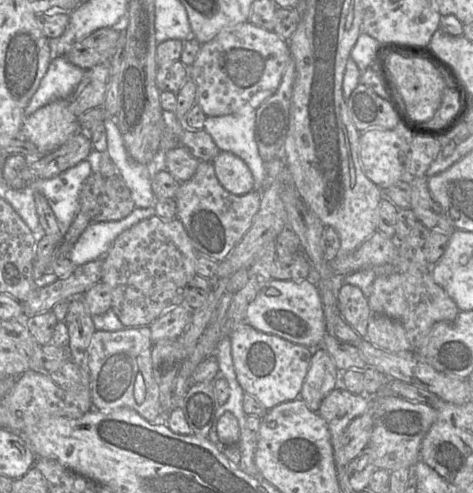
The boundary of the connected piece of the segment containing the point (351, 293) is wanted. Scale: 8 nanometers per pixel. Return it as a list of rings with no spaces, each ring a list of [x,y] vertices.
[[[342,284],[338,287],[336,299],[343,319],[361,338],[365,338],[372,311],[362,290],[352,284]]]

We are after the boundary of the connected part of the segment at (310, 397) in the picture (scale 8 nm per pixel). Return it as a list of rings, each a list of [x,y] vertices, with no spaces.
[[[315,348],[299,396],[310,410],[318,412],[322,400],[335,388],[337,372],[328,352]]]

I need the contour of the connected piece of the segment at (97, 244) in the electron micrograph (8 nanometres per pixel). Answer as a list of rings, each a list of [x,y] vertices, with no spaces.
[[[135,207],[128,216],[120,220],[91,222],[81,233],[67,257],[76,266],[102,258],[123,231],[154,214],[154,207]]]

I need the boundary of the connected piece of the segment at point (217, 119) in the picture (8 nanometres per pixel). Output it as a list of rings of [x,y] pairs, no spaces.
[[[244,105],[232,114],[207,116],[203,128],[221,151],[231,152],[247,164],[255,189],[262,190],[267,184],[267,170],[255,140],[255,118],[256,109]]]

